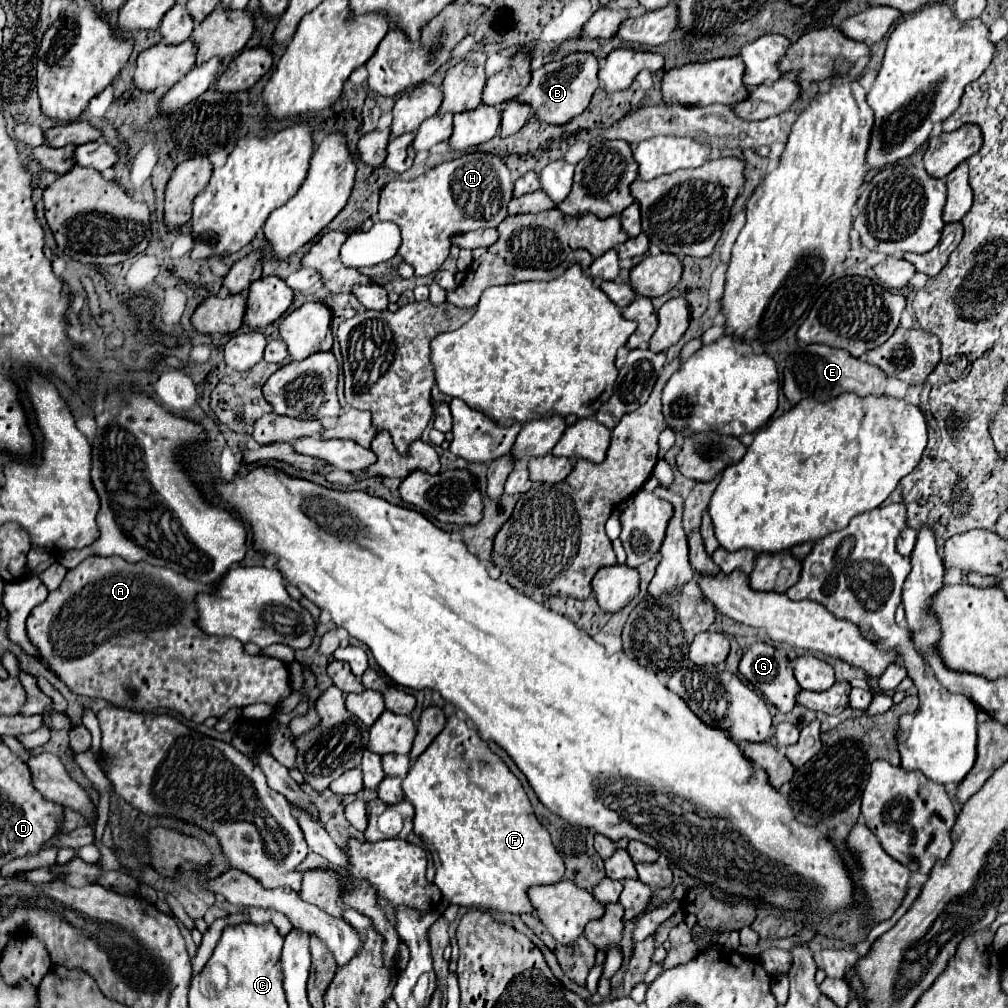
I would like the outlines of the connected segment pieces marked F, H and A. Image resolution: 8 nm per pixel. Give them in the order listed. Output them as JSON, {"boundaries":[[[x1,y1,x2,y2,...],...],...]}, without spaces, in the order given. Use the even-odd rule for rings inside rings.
{"boundaries":[[[451,716,443,732,429,744,429,748,413,762,403,780,405,798,415,806,413,832,429,844,427,850,435,862,435,886,449,904,495,910,507,914,533,912,527,898,527,888,537,884,555,884,563,878,565,866,551,844,545,826,535,818,533,806,521,782,509,772,503,760,489,750,479,738,479,732,469,728,459,716]],[[469,152,461,158,441,162,433,170,413,178,413,180,391,180,381,188,379,196,379,220,391,220,399,226,403,244,399,248,399,256,413,266,415,276,427,276,445,262,451,242,449,238,455,234,465,234,479,228,497,228,499,222,507,216,507,204,511,200,513,182,509,176,509,168,505,162,491,152]],[[89,556,77,568,67,572,61,586,55,592,49,592,43,604,33,608,26,620,26,628,33,646,41,652,41,658,47,664,49,660,69,660,67,686,75,694,105,698,127,708,173,708,183,718,197,724,211,716,219,718,229,708,245,708,257,702,273,706,281,704,281,700,291,694,289,670,285,664,263,654,249,656,239,640,205,634,197,626,195,598,201,592,213,594,213,586,147,562,129,564,121,558],[111,684,147,684,147,690,135,690,137,696,131,698,127,690]]]}

